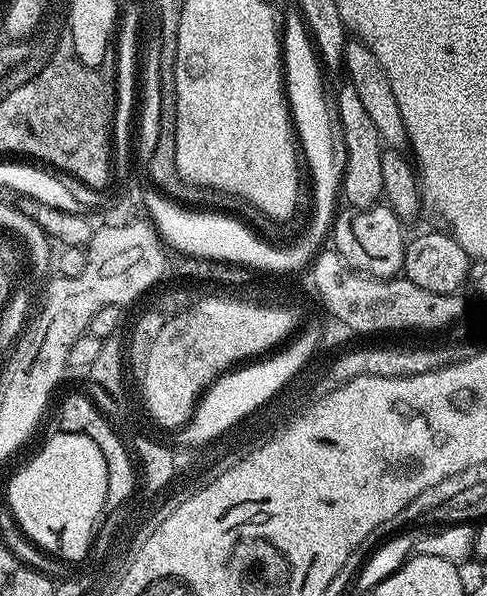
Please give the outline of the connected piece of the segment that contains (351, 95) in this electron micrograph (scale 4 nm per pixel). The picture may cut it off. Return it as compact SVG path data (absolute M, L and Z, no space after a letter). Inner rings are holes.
M346 82L338 92L338 110L336 106L336 124L340 129L340 144L345 151L345 168L342 171L341 199L352 208L373 208L383 199L384 177L380 158L384 145L380 134L365 112L360 97L354 87Z

